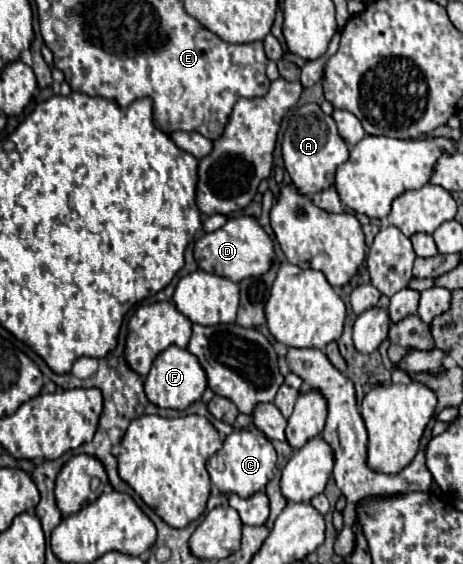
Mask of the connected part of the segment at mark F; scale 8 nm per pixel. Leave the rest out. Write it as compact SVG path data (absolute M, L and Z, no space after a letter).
M171 345L163 353L157 355L157 359L153 361L153 367L151 367L151 371L149 371L147 379L145 379L145 395L147 395L147 399L153 405L165 407L165 409L183 411L191 403L199 401L205 389L207 389L207 377L205 377L203 367L199 365L197 357L193 353L189 353L187 349L179 349L177 345Z

